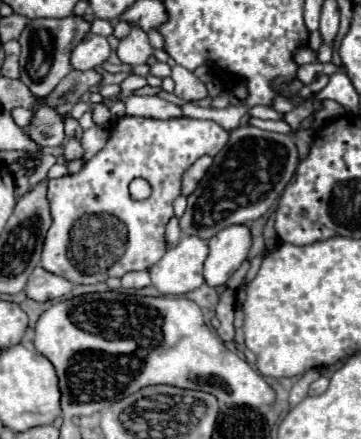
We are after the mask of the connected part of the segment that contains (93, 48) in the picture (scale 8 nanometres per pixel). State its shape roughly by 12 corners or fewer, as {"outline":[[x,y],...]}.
{"outline":[[86,33],[72,49],[70,65],[96,69],[108,59],[106,37]]}

